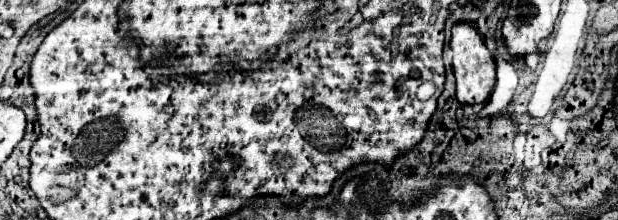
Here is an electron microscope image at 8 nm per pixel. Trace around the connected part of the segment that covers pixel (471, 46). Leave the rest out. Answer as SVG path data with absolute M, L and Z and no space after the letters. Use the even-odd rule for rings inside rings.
M455 22L451 30L451 50L453 50L453 74L457 80L457 100L461 104L481 104L489 98L495 86L495 60L489 52L483 36L473 22Z

